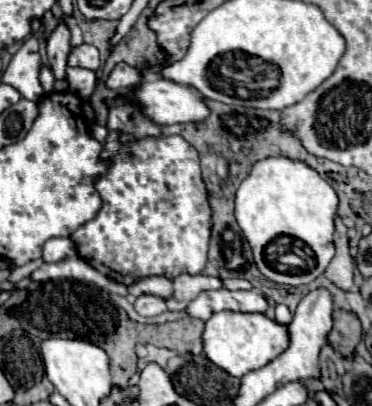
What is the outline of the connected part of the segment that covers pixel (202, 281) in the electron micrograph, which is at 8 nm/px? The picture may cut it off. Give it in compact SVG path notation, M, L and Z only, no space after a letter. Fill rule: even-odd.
M186 272L176 276L172 280L174 292L170 298L166 298L168 310L174 312L182 312L186 308L186 304L196 298L202 290L218 290L222 288L222 280L216 276L206 276L206 274L196 274L196 276L188 276Z

